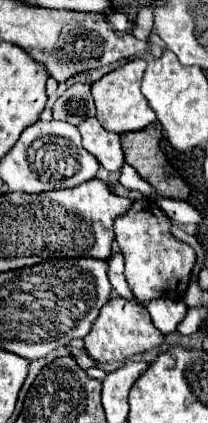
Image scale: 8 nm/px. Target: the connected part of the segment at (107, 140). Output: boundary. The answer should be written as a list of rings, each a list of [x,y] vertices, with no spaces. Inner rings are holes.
[[[91,117],[79,123],[79,131],[83,137],[83,147],[97,157],[97,161],[107,171],[119,171],[125,163],[121,141],[117,133],[109,133],[101,127],[101,123]]]

